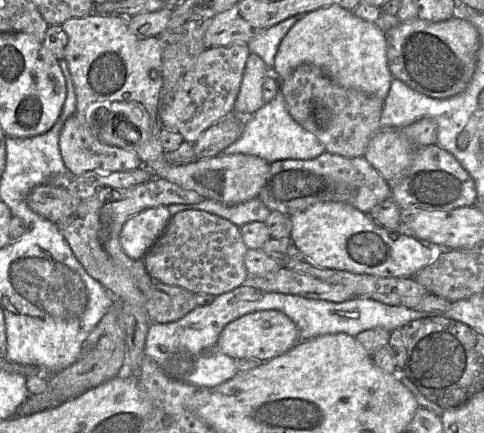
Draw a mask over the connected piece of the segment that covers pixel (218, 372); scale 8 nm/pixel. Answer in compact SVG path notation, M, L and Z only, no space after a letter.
M243 284L217 295L209 305L197 306L175 322L150 323L144 354L154 359L170 378L198 387L217 386L231 379L238 372L235 359L217 348L221 331L235 319L262 310L278 310L286 314L298 328L299 341L335 333L346 333L355 337L362 331L375 327L382 327L392 332L412 320L419 319L420 314L414 309L388 305L371 298L353 297L343 302L332 302L293 294L267 292Z

